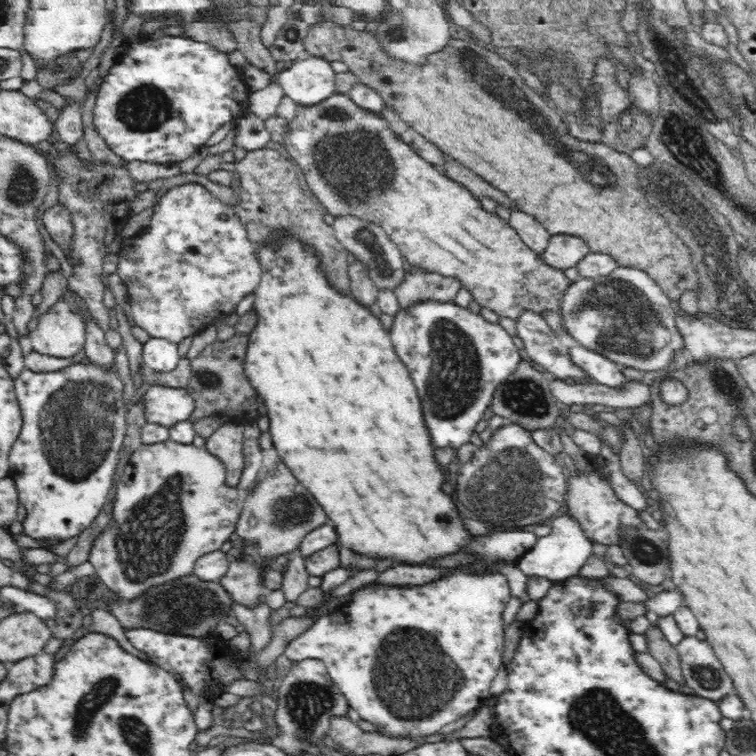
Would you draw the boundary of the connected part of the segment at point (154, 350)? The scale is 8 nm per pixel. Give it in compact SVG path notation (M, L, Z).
M150 338L143 344L142 356L148 368L160 373L174 370L181 359L178 345L164 338Z

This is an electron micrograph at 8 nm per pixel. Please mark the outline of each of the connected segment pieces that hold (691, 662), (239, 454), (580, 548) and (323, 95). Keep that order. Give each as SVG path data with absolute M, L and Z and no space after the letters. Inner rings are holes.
M684 636L676 644L676 648L679 652L681 672L684 676L685 686L692 689L693 695L718 702L734 692L732 680L724 672L722 664L718 662L718 658L716 658L716 654L714 654L714 650L712 650L712 646L708 642L702 642L702 640L698 640L695 636Z
M226 423L206 439L205 447L210 454L218 457L225 466L227 485L236 488L245 471L243 455L244 425Z
M562 514L552 520L551 531L548 536L537 537L536 544L520 556L517 567L526 576L540 576L548 580L560 580L570 578L574 574L579 574L580 568L586 564L586 560L593 554L592 540L580 528L580 523L568 514Z
M303 56L282 66L277 80L284 89L284 96L290 96L297 105L312 106L336 93L336 74L330 61Z

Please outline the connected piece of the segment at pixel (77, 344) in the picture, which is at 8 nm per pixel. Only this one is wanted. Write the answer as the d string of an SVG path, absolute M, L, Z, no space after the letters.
M72 290L51 306L44 314L37 317L38 326L28 336L32 341L34 351L40 354L52 355L56 358L73 358L84 348L86 339L86 324L80 308L84 308L83 298Z

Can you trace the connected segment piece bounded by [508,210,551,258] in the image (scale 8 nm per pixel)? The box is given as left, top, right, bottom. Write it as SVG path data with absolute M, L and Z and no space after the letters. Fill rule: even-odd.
M520 210L511 211L508 224L521 237L524 244L542 258L551 238L550 232L536 218Z

